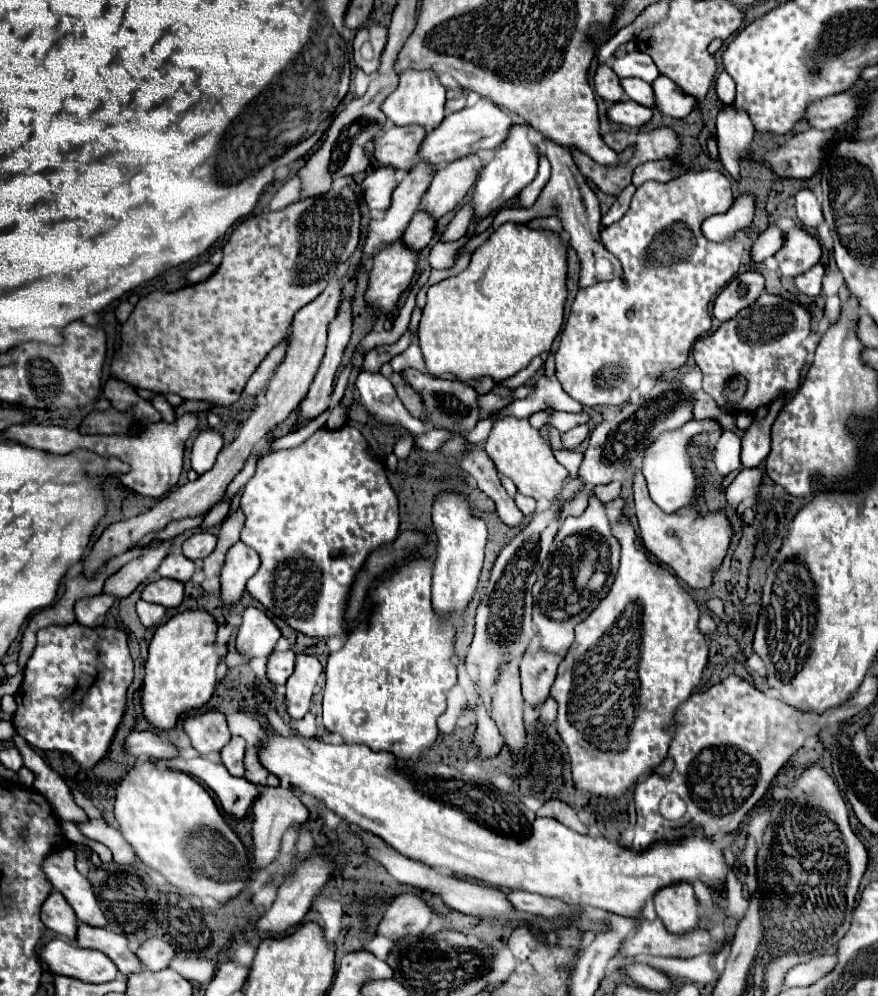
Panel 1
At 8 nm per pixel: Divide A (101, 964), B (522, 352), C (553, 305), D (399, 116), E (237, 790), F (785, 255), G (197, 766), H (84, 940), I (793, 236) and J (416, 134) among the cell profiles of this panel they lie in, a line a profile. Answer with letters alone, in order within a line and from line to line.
A
B C
D
E G
F I
H
J

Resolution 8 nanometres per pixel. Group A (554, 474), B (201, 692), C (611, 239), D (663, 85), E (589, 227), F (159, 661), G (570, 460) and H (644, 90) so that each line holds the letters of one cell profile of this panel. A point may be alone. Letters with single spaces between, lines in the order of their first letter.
A
B F
C
D
E
G
H

